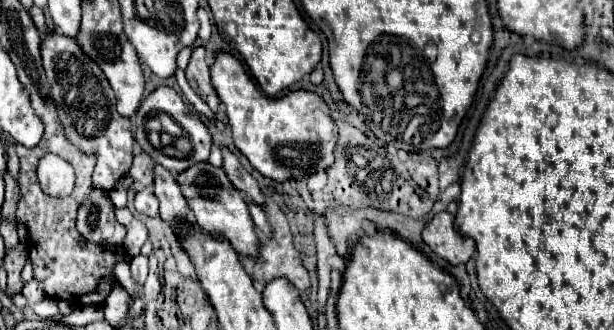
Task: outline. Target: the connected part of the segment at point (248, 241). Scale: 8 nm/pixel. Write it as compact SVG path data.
M209 162L195 164L189 170L181 172L177 176L177 182L181 186L181 192L187 198L189 208L193 210L193 214L197 218L197 224L205 232L209 232L211 236L225 238L235 248L235 252L239 256L257 260L257 252L259 252L261 240L259 240L259 236L255 232L255 226L253 226L253 220L251 220L247 202L245 202L243 194L233 188L233 184L225 176L223 168L213 168Z

